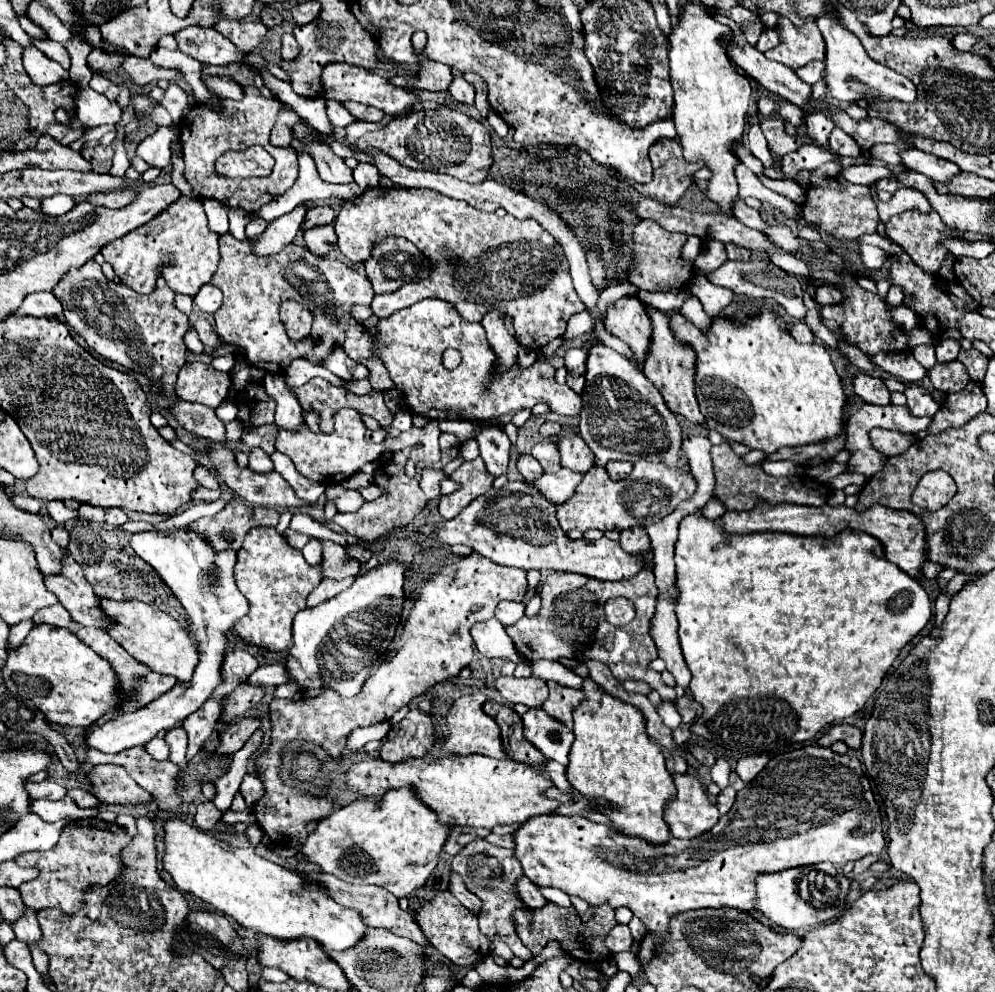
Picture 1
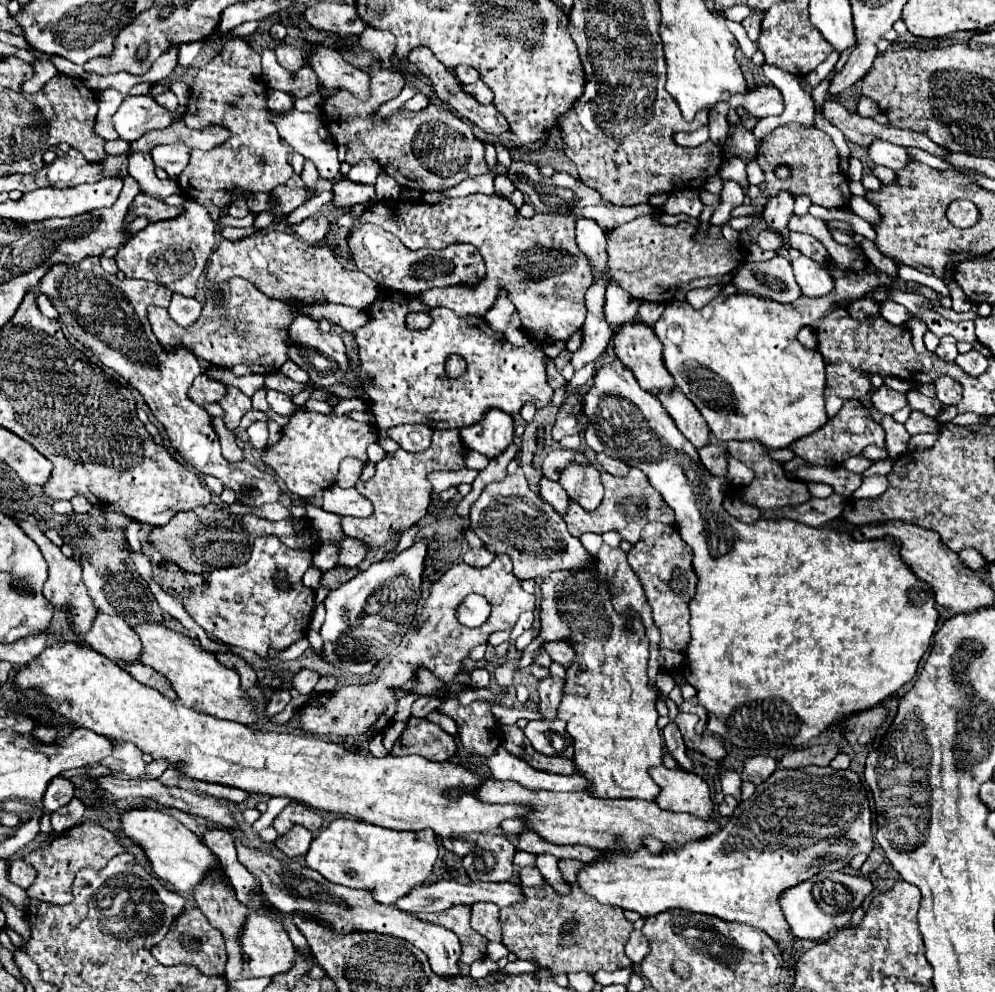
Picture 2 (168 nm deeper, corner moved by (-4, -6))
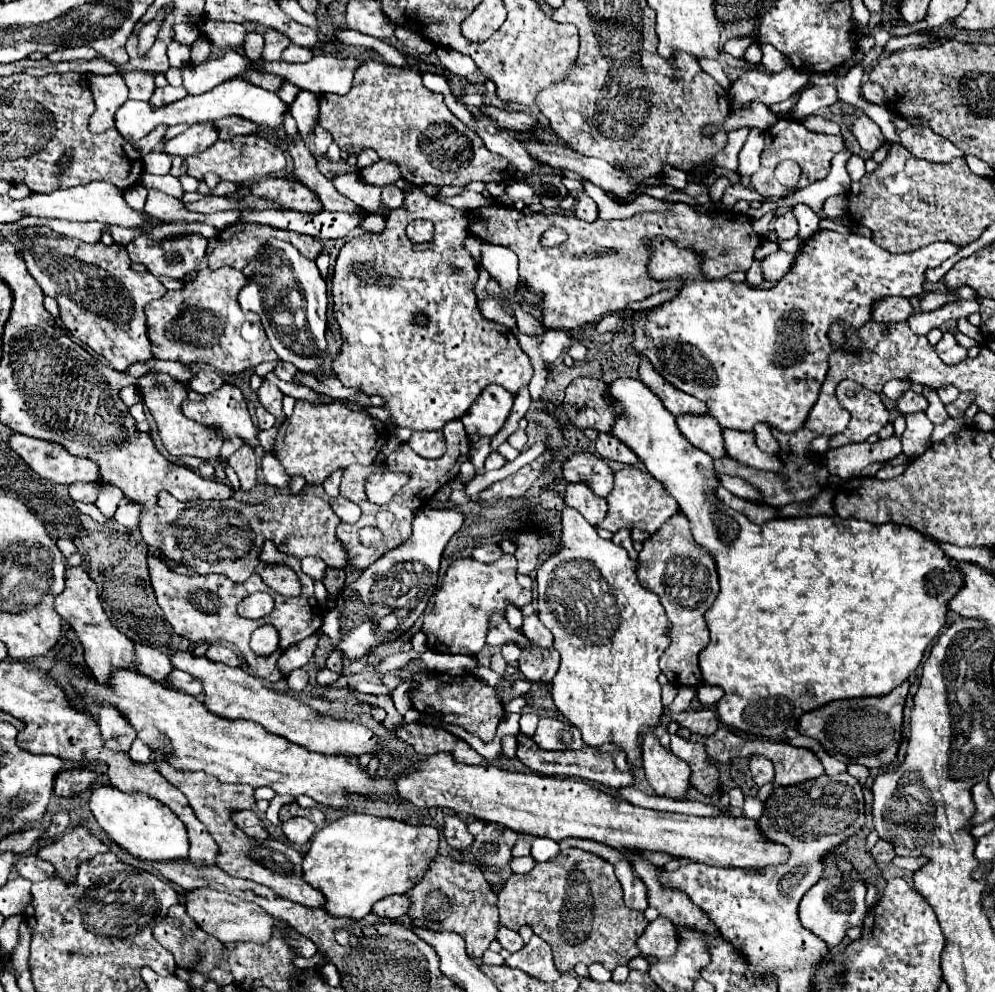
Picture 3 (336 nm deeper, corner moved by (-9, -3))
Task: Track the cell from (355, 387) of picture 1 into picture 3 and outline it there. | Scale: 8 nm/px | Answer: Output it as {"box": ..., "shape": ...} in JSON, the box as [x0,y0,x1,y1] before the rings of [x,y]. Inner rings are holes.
{"box":[293,371,359,399],"shape":[[[298,371],[293,379],[297,385],[305,385],[305,387],[311,387],[313,391],[321,393],[321,395],[327,395],[331,399],[349,399],[353,395],[359,395],[359,389],[357,387],[345,387],[337,377],[327,377],[327,379],[321,379],[317,377],[315,373],[301,373]]]}

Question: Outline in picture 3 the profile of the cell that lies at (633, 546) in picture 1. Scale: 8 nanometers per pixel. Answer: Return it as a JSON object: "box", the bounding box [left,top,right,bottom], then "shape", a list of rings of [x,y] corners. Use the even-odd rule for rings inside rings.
{"box":[639,513,719,687],"shape":[[[675,513],[651,539],[643,543],[639,563],[639,579],[659,595],[661,605],[673,623],[671,645],[659,659],[661,673],[665,673],[671,683],[697,687],[703,681],[699,671],[699,653],[709,643],[705,611],[713,607],[719,593],[715,559],[711,559],[711,553],[707,553],[707,549],[695,543],[687,517],[683,513]]]}

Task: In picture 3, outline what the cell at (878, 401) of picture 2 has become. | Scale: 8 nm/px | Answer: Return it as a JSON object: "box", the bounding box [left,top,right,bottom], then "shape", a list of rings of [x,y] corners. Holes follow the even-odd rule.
{"box":[897,391,929,415],"shape":[[[907,391],[899,401],[897,401],[897,409],[907,415],[907,413],[921,413],[929,407],[929,401],[923,395],[917,395],[913,391]]]}

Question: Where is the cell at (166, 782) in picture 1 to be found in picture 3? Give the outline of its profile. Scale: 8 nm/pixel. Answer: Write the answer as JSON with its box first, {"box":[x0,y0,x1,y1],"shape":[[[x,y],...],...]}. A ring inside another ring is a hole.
{"box":[99,703,135,751],"shape":[[[109,703],[101,705],[99,711],[99,727],[103,735],[103,743],[113,751],[129,751],[131,739],[135,739],[135,729],[123,713],[117,707],[111,707]]]}

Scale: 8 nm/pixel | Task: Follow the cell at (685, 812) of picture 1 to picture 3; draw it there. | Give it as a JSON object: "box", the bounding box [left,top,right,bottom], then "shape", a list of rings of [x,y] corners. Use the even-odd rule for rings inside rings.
{"box":[641,733,691,799],"shape":[[[655,733],[641,735],[641,759],[645,777],[657,795],[677,799],[687,793],[691,769],[685,761],[667,751]]]}

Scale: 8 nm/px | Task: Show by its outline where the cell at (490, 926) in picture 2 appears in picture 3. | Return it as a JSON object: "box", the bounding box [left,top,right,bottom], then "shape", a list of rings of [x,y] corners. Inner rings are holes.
{"box":[497,927,525,953],"shape":[[[499,927],[497,939],[499,939],[499,943],[503,945],[503,949],[507,949],[509,953],[515,953],[515,951],[519,951],[519,949],[525,947],[523,939],[519,937],[519,933],[517,933],[517,931],[511,931],[511,929],[507,929],[507,927]]]}

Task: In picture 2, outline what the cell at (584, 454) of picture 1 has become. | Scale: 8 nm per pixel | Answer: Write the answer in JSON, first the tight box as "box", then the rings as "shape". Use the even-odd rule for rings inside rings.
{"box":[558,464,604,510],"shape":[[[594,464],[568,466],[562,472],[558,482],[566,490],[566,494],[570,498],[574,498],[576,502],[580,502],[580,506],[586,508],[586,510],[598,508],[598,504],[604,496],[604,486],[600,482],[600,472]]]}

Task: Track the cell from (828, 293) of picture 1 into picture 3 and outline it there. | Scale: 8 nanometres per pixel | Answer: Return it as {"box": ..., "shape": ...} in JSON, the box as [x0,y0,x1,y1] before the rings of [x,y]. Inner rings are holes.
{"box":[873,297,913,323],"shape":[[[887,297],[887,299],[881,299],[875,303],[873,321],[899,323],[899,321],[907,321],[911,315],[913,315],[913,307],[911,307],[909,299]]]}

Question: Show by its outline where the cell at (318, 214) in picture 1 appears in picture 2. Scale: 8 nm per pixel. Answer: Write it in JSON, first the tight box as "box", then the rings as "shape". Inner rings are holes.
{"box":[332,178,378,210],"shape":[[[348,178],[334,182],[332,194],[334,194],[332,202],[334,202],[336,210],[348,210],[356,202],[372,206],[378,200],[372,184],[356,184],[356,182],[350,182]]]}

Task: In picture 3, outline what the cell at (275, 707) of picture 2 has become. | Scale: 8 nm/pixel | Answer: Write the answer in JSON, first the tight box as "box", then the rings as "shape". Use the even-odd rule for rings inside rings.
{"box":[287,669,309,691],"shape":[[[295,669],[295,671],[289,673],[287,683],[289,683],[289,687],[291,687],[293,691],[303,691],[305,685],[309,683],[309,673],[307,673],[305,669]]]}

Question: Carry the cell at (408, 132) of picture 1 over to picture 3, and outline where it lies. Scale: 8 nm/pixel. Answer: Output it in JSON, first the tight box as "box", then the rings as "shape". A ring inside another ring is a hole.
{"box":[317,61,509,185],"shape":[[[369,61],[355,71],[353,87],[347,95],[321,95],[317,123],[333,135],[333,141],[349,155],[359,155],[371,147],[381,159],[395,161],[401,169],[401,177],[411,185],[467,185],[471,181],[507,181],[509,161],[485,149],[481,137],[461,123],[443,103],[441,93],[429,91],[421,83],[421,71],[415,65],[393,67],[387,63]]]}

